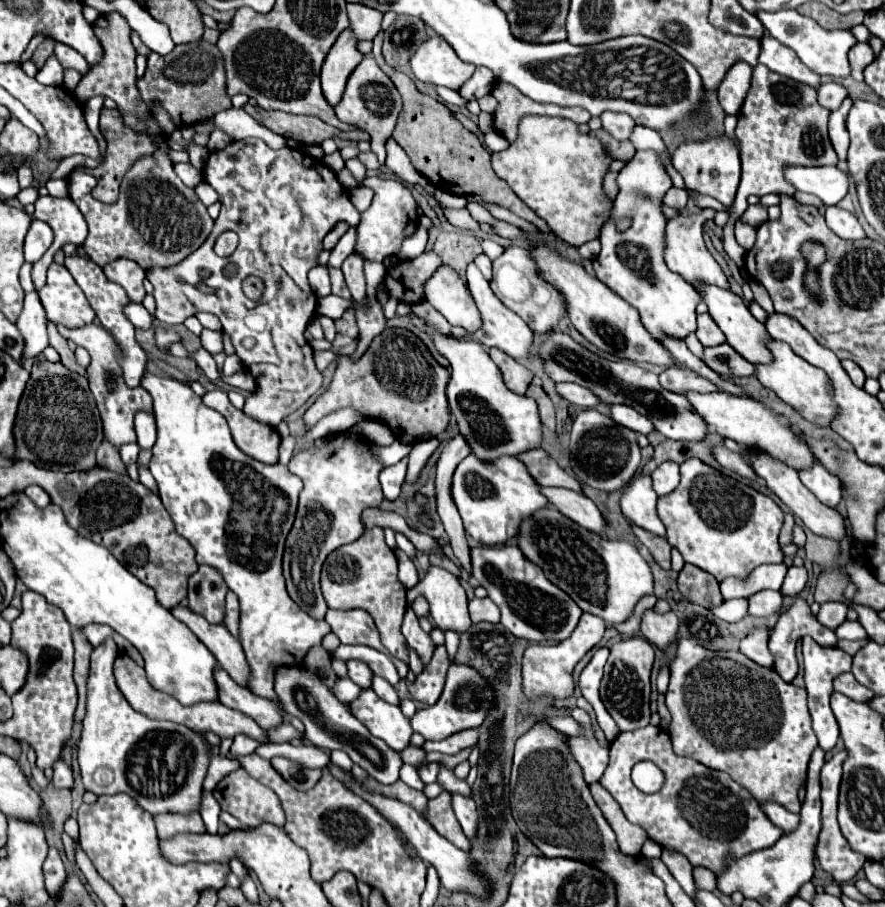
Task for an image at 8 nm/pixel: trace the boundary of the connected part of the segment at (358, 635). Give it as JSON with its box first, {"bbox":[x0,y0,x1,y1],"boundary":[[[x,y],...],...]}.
{"bbox":[326,609,390,655],"boundary":[[[328,609],[326,623],[332,627],[332,631],[340,637],[342,643],[350,643],[350,645],[360,643],[360,645],[368,645],[368,647],[374,647],[376,651],[390,655],[388,649],[380,643],[380,633],[374,625],[374,619],[366,611]]]}

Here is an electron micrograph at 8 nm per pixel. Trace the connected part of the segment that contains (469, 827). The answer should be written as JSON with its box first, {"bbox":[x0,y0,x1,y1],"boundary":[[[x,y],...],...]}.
{"bbox":[452,793,478,837],"boundary":[[[454,793],[452,795],[452,807],[454,807],[454,813],[458,817],[458,823],[464,831],[464,835],[466,837],[476,837],[478,835],[478,811],[476,811],[474,801]]]}

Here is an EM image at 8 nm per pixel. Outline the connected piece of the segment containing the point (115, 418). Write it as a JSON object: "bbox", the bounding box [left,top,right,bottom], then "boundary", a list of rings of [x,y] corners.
{"bbox":[58,325,154,449],"boundary":[[[86,325],[80,329],[62,329],[58,327],[60,333],[66,339],[72,339],[76,345],[82,345],[88,353],[90,353],[90,365],[86,367],[86,375],[88,375],[88,383],[90,383],[90,391],[96,399],[102,423],[104,423],[104,437],[110,445],[114,445],[116,449],[126,445],[126,443],[136,443],[136,431],[134,431],[134,415],[138,411],[146,411],[150,415],[154,415],[152,405],[150,405],[150,393],[146,393],[146,389],[142,387],[134,387],[130,389],[122,377],[122,367],[120,367],[120,357],[122,357],[122,349],[118,349],[118,343],[110,337],[110,333],[106,333],[106,329],[102,329],[100,325]]]}

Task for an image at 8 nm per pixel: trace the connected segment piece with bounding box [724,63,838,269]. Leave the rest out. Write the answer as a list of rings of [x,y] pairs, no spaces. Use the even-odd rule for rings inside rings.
[[[758,63],[754,67],[752,85],[744,99],[744,105],[738,115],[736,137],[740,139],[740,159],[742,159],[742,181],[738,187],[736,201],[729,211],[730,223],[724,227],[724,249],[727,255],[740,269],[745,268],[746,251],[737,243],[734,236],[734,225],[748,207],[748,195],[794,195],[794,187],[784,181],[782,165],[836,165],[838,157],[828,139],[828,115],[830,111],[822,109],[816,101],[816,89],[782,77],[766,65]],[[804,147],[808,147],[808,155]]]

